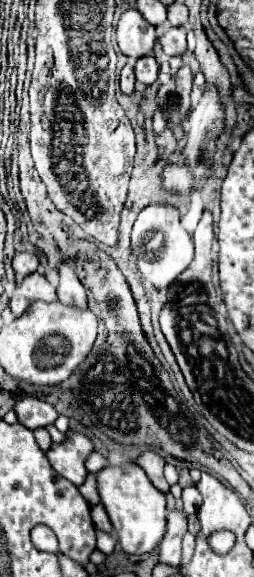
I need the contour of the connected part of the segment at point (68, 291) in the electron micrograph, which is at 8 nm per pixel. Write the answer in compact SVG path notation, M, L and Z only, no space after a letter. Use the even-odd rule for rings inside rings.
M62 264L58 270L58 300L66 306L80 306L84 310L86 306L86 290L74 270L68 264Z

